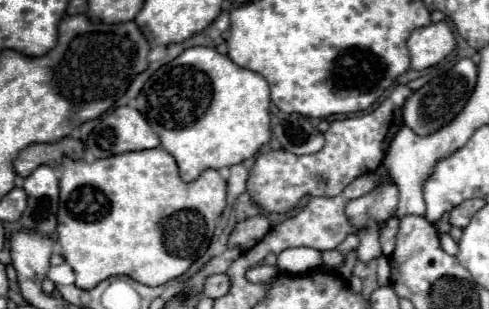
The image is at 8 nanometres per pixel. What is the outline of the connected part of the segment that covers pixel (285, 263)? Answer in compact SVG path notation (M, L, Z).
M308 246L288 248L278 254L278 270L290 276L302 276L322 266L322 254Z

